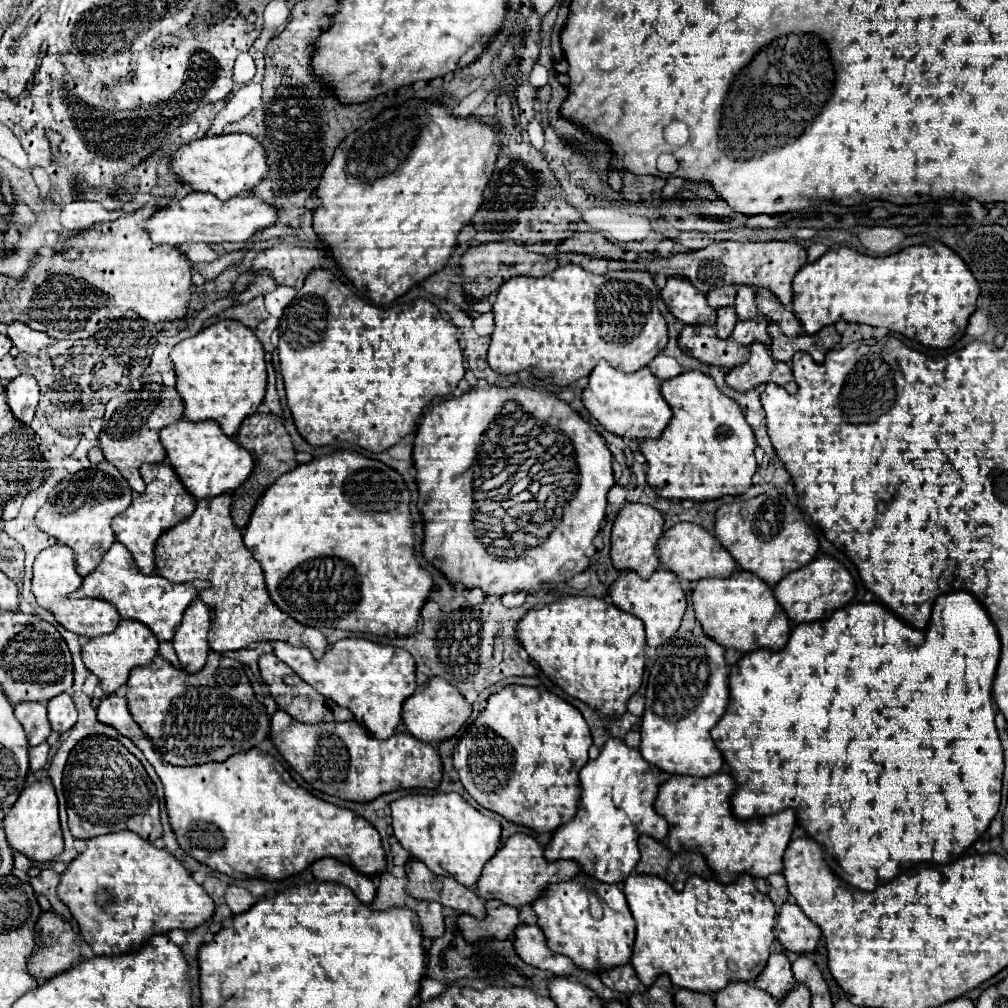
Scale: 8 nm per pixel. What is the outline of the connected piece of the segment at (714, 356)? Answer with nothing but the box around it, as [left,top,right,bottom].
[678,326,748,370]

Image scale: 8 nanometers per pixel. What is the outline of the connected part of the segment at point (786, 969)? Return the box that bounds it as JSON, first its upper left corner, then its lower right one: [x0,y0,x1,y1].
[754,952,796,1000]

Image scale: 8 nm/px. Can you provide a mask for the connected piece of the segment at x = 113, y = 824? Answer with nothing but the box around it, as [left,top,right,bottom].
[64,736,162,842]

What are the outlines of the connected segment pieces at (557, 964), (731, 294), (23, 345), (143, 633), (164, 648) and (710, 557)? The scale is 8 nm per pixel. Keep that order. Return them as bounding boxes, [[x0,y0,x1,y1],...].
[[512,924,576,976],[706,286,736,310],[8,324,54,354],[82,620,158,694],[160,642,184,670],[656,522,736,582]]

